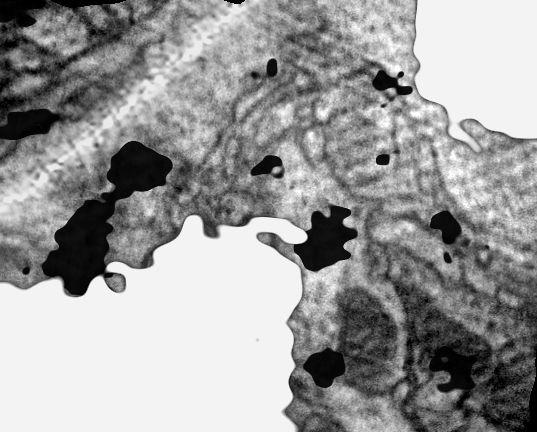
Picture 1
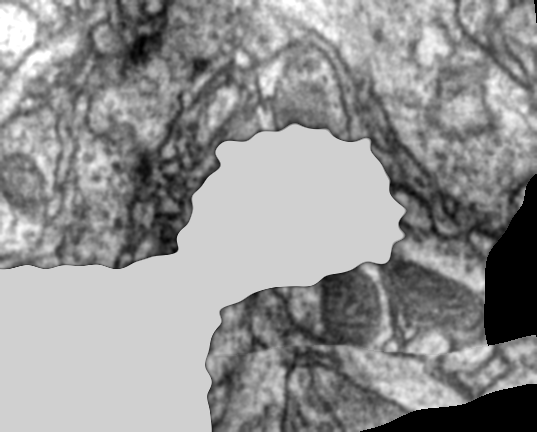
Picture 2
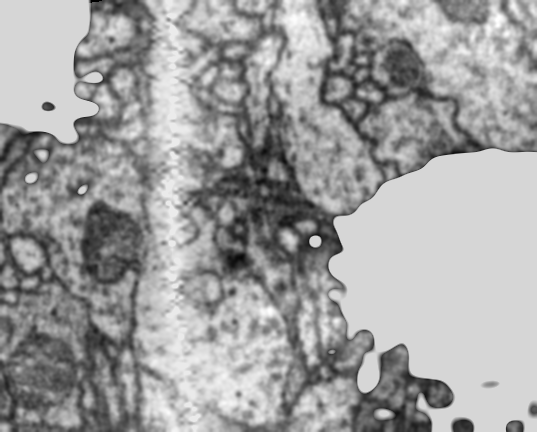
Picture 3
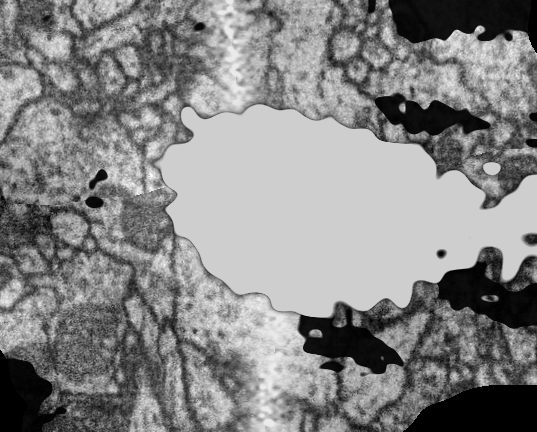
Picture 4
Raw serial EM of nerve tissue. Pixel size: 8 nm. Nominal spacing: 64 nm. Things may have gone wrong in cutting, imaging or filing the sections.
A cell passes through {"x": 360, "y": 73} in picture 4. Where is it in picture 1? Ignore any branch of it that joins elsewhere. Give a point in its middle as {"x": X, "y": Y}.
{"x": 314, "y": 139}

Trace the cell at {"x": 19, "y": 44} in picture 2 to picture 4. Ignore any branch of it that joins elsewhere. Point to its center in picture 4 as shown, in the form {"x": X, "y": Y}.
{"x": 98, "y": 2}

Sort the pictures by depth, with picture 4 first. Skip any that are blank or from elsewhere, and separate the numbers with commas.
4, 3, 1, 2

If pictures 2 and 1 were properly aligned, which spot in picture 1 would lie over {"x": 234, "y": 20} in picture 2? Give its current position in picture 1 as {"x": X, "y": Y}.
{"x": 300, "y": 41}

